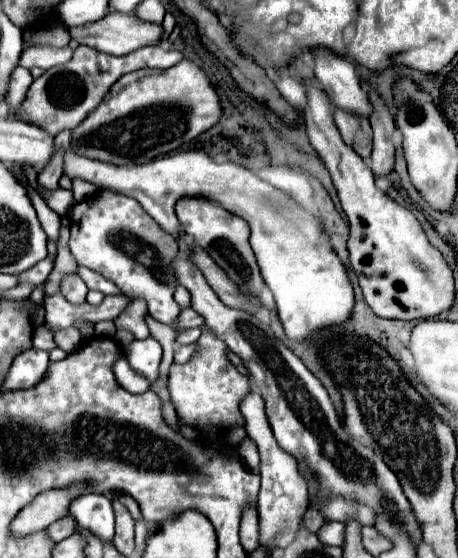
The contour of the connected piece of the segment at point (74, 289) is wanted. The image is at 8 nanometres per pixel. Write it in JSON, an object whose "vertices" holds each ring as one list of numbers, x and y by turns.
{"vertices":[[68,276,64,282,62,282,62,294,66,296,66,300,72,300,74,304,82,304,86,300,86,284,80,276]]}

